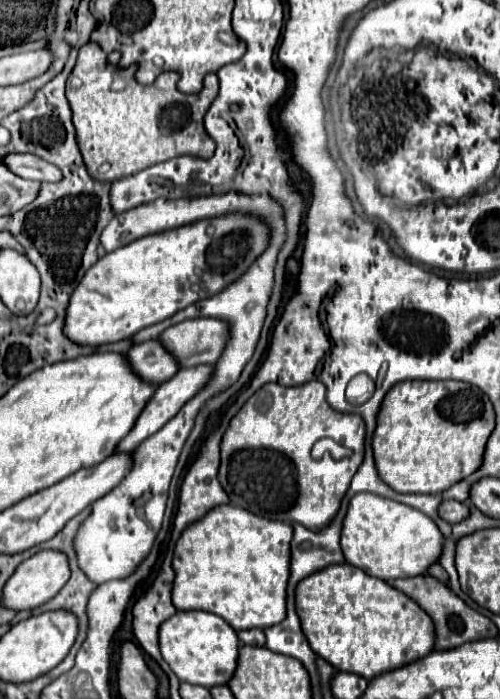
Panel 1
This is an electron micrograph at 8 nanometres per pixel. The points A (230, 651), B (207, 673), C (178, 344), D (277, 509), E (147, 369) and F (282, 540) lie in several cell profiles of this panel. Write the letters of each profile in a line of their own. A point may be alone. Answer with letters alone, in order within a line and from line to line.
A B
C
D
E
F

